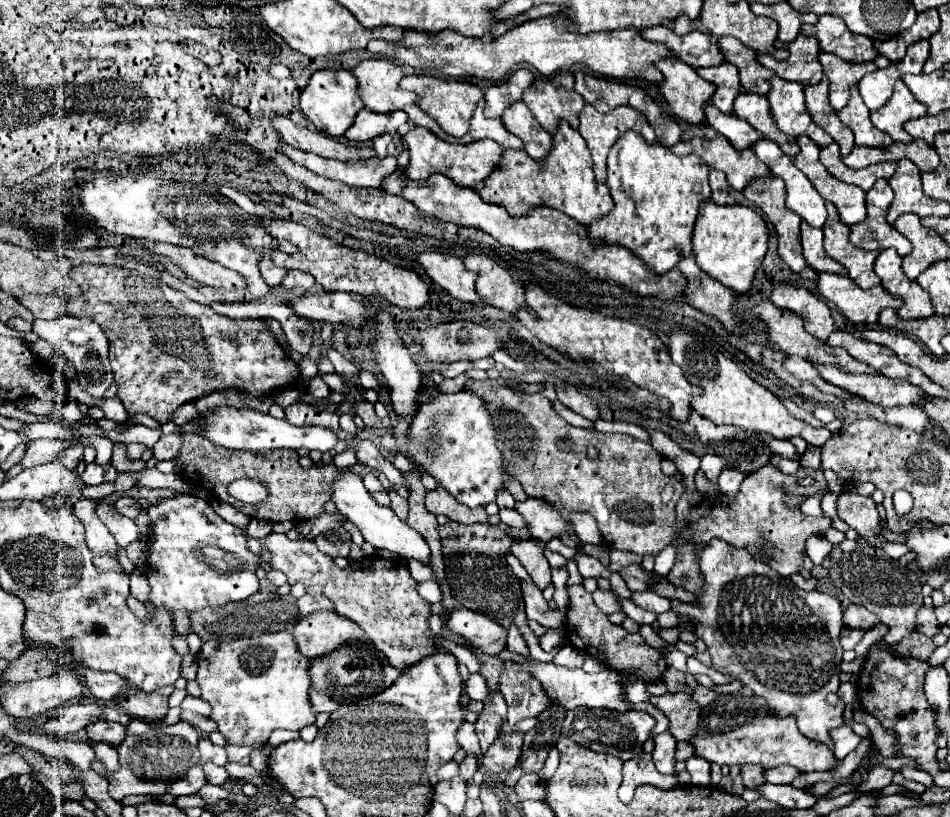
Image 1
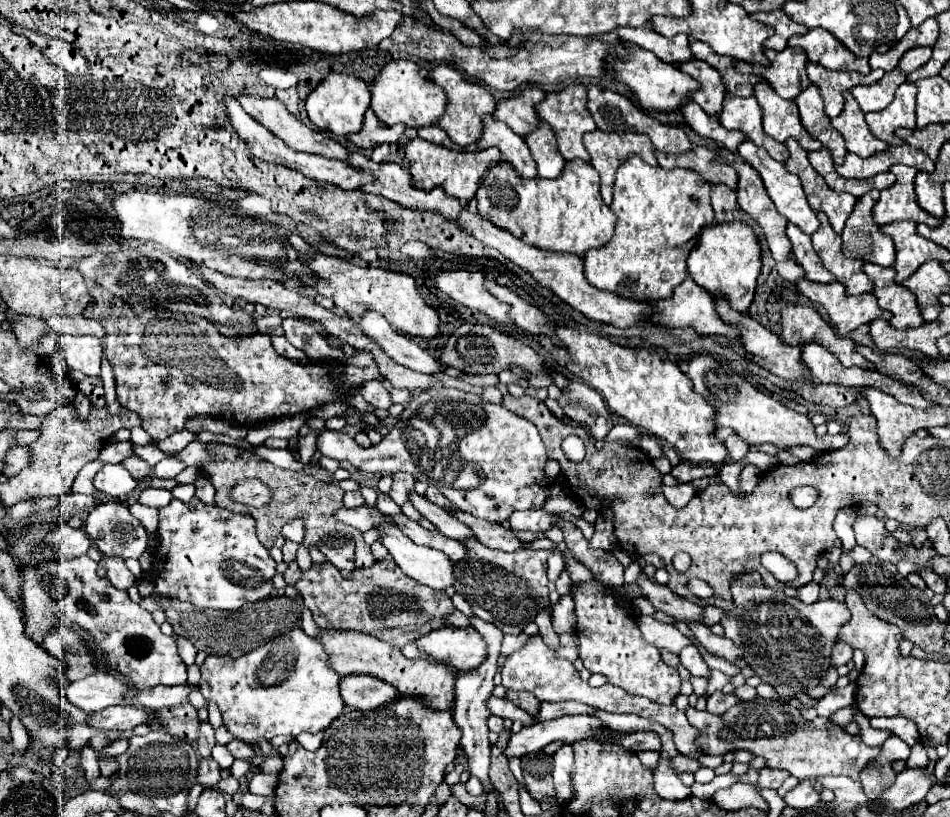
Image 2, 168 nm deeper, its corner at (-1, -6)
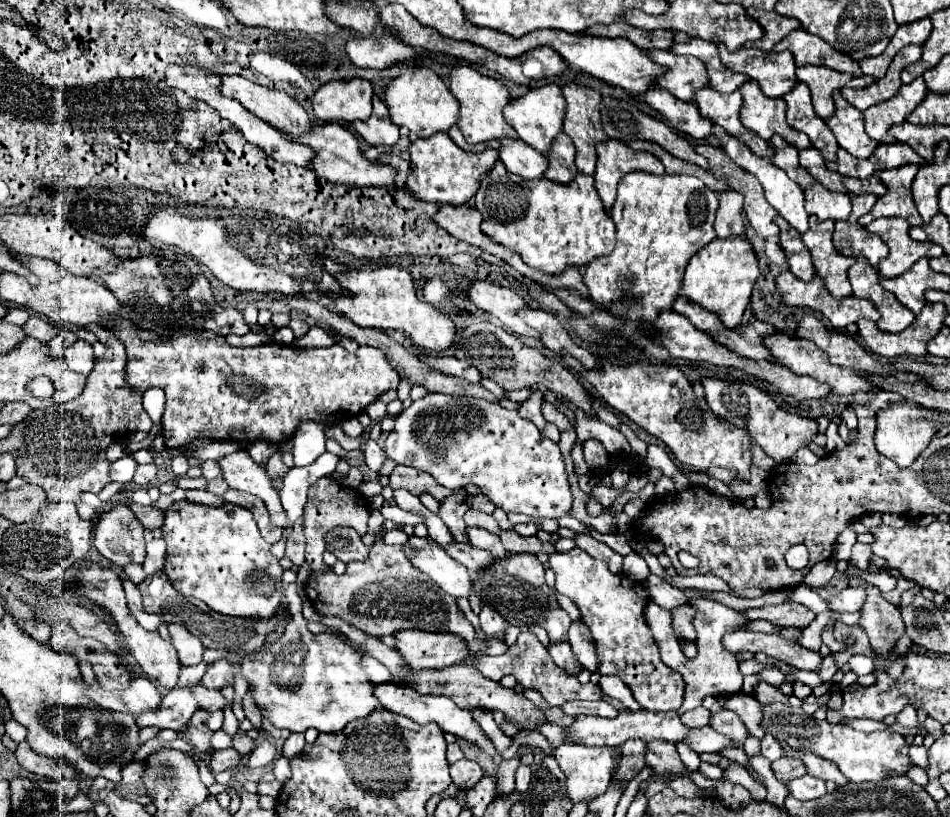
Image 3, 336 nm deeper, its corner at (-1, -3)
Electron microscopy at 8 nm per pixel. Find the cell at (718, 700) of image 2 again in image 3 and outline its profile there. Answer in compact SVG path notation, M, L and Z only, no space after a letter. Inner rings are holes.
M736 691L736 693L722 693L716 695L716 699L720 701L720 705L724 709L736 711L740 715L740 719L744 721L744 725L748 727L748 733L762 739L764 731L760 729L760 721L762 721L762 705L744 691Z

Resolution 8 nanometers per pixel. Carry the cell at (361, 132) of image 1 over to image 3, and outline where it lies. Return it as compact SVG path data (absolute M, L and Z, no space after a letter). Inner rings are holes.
M378 95L372 97L372 105L374 105L374 111L372 111L370 119L368 121L354 121L352 127L356 129L356 133L362 135L362 139L368 145L394 145L400 139L398 125L390 123L388 109Z

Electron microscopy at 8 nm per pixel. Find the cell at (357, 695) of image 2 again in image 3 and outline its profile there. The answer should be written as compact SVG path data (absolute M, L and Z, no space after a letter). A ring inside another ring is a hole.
M374 683L374 697L380 701L380 705L392 713L398 713L398 715L404 715L404 717L410 717L412 721L420 723L420 725L426 725L430 721L438 723L440 729L444 729L446 733L454 733L466 741L472 741L474 745L478 745L482 751L486 751L488 755L494 755L496 753L496 747L494 743L486 737L486 733L480 729L480 725L472 719L470 711L462 711L458 709L458 705L452 701L452 699L446 699L446 697L432 697L432 695L418 695L416 691L410 691L408 687L400 687L400 685L394 685L394 683Z

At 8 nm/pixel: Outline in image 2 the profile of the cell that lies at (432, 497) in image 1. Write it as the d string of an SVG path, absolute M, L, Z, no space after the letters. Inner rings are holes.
M456 514L456 518L460 518L474 534L476 538L486 544L488 548L496 548L502 552L512 552L512 550L520 550L524 548L524 542L520 538L516 538L512 534L512 530L502 528L502 524L498 522L486 522L482 518L474 518L472 514Z

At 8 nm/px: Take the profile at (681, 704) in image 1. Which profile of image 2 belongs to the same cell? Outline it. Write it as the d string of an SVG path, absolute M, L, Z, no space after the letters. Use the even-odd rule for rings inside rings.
M688 708L686 710L686 716L688 716L688 722L700 730L700 738L698 742L702 742L704 750L712 756L724 756L728 752L734 752L736 746L730 744L730 742L724 742L724 740L718 740L718 734L720 730L724 728L724 722L720 716L716 714L710 714L710 712L700 712L696 708Z

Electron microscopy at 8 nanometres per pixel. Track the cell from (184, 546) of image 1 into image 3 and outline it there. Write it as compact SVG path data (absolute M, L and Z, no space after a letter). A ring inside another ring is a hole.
M178 501L172 503L164 511L164 525L162 525L164 541L168 545L166 553L166 565L162 573L172 581L176 591L180 591L186 597L196 597L204 601L210 609L222 613L222 615L234 615L234 617L258 617L268 619L276 613L278 605L282 603L282 573L278 559L272 555L272 547L262 539L258 525L254 521L254 515L232 503L224 503L220 507L210 507L204 503L194 501Z

